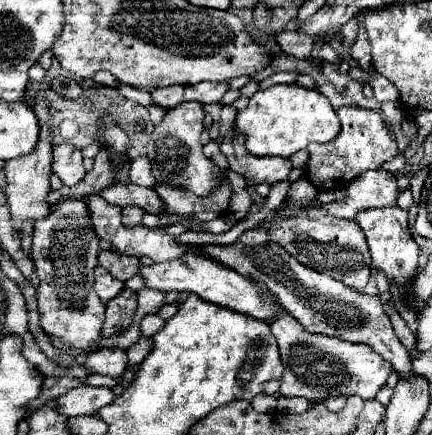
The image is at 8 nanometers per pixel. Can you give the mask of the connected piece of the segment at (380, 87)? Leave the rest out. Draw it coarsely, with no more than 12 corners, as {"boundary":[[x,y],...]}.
{"boundary":[[377,75],[371,81],[375,99],[397,101],[399,91],[389,79]]}

